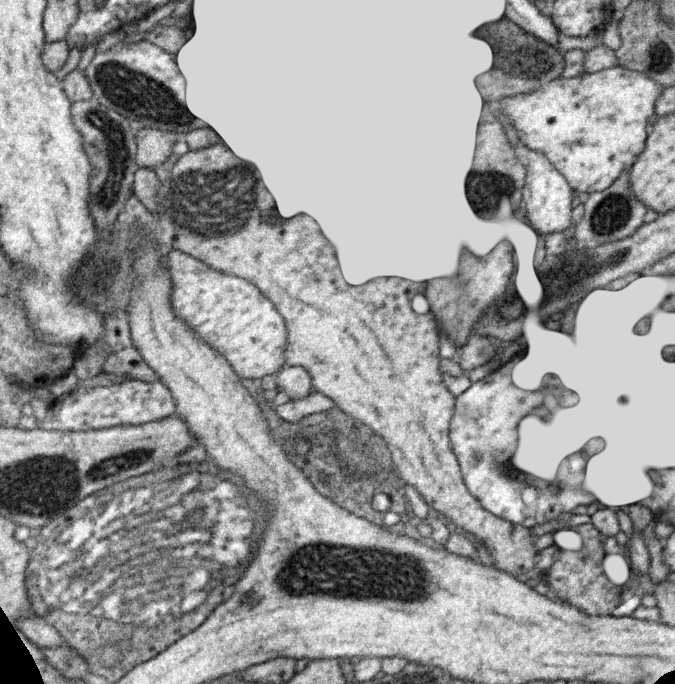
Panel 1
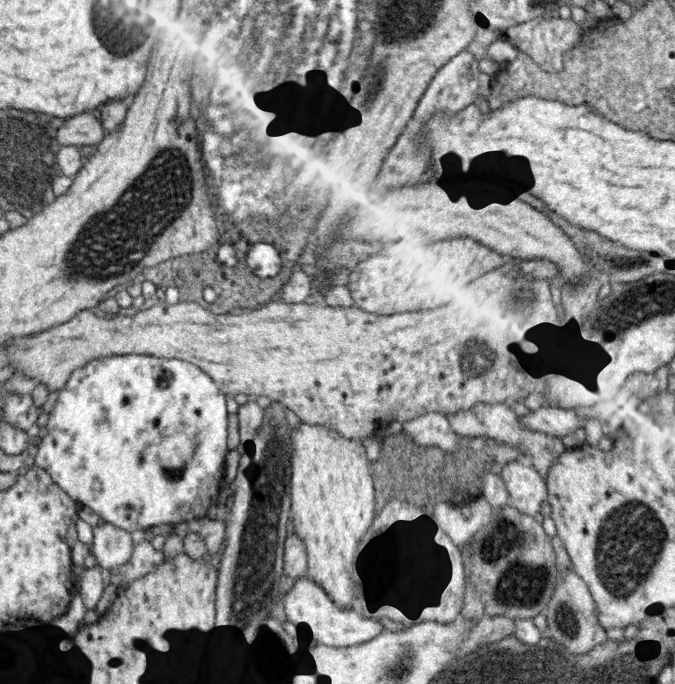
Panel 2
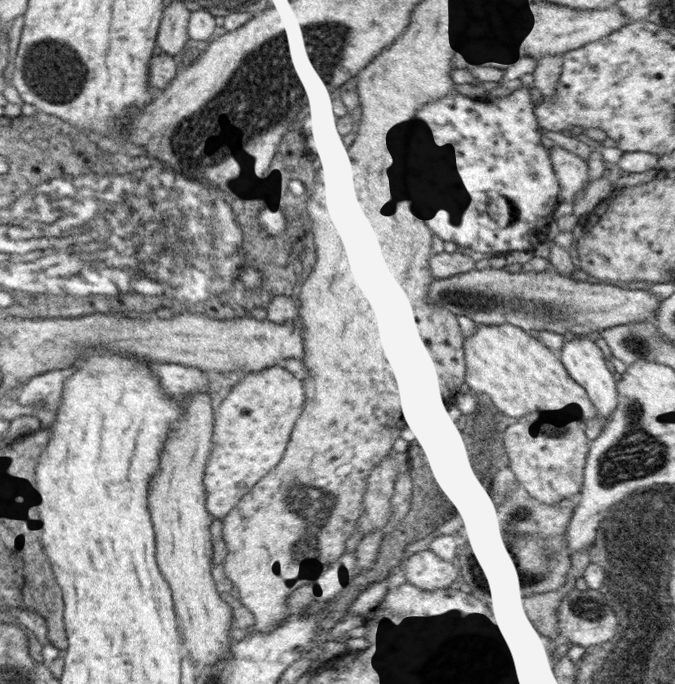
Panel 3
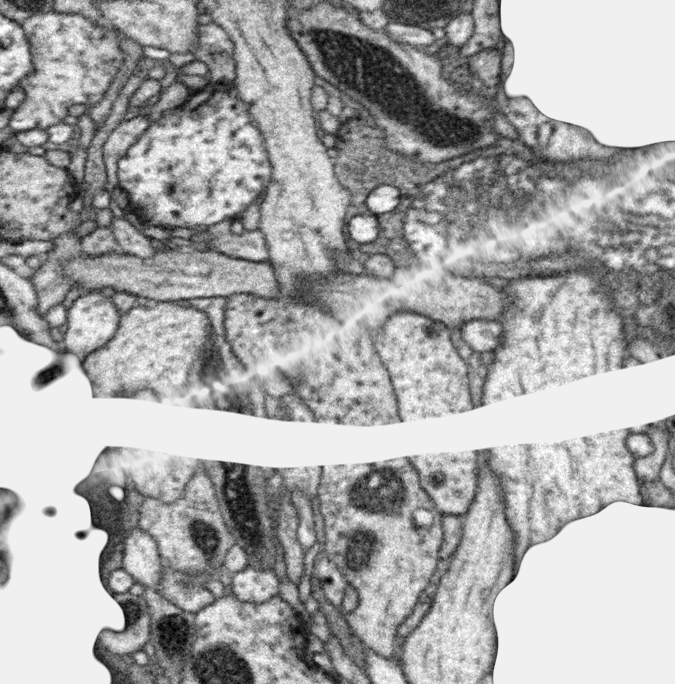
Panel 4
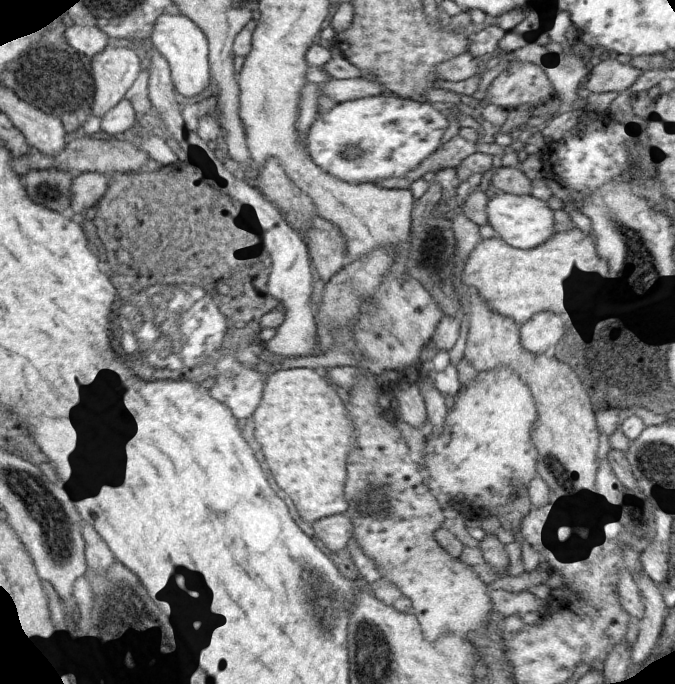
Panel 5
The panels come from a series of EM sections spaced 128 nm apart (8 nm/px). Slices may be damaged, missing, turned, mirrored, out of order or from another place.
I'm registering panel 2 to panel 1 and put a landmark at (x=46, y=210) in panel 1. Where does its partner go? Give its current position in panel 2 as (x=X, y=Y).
(x=611, y=181)

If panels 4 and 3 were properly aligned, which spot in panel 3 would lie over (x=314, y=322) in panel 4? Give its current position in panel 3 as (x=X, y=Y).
(x=348, y=363)

